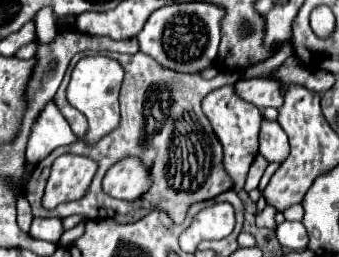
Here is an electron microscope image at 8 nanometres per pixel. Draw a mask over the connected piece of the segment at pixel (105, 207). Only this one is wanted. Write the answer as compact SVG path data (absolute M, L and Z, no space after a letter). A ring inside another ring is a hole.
M141 51L135 55L111 53L109 57L119 61L125 69L125 79L123 79L121 95L119 95L119 99L123 99L121 123L119 123L117 131L113 131L113 133L101 137L97 143L89 145L85 141L85 135L89 129L87 117L81 111L77 111L73 105L69 105L67 97L65 97L65 91L69 85L69 73L71 73L71 71L67 71L67 77L63 79L59 91L55 93L55 99L57 99L57 105L61 107L61 113L69 121L77 141L71 145L65 145L65 147L57 147L47 159L43 159L33 169L33 175L25 187L25 197L33 207L33 217L63 219L63 217L79 213L85 219L99 221L99 219L113 219L117 215L125 215L125 213L139 211L139 209L161 209L161 211L167 211L175 223L183 223L191 203L213 199L219 193L233 187L231 177L225 175L225 169L223 169L223 145L217 139L209 119L205 117L205 113L201 109L201 101L209 91L213 91L221 85L227 85L227 83L235 83L237 79L241 79L241 75L237 71L233 71L233 73L227 71L227 73L219 73L211 81L205 81L201 75L187 75L187 73L177 73L177 71L165 69L149 55L143 55ZM64 153L87 155L87 157L95 159L99 163L97 181L93 181L89 195L85 195L85 199L81 199L81 203L63 203L51 211L51 209L41 207L41 197L45 193L45 183L47 183L47 169L51 167L51 163L55 159ZM125 157L139 157L141 163L145 165L145 169L151 173L149 191L133 201L115 199L115 197L107 195L101 187L101 181L103 181L105 173L111 169L111 165L115 165L117 161L121 161Z

